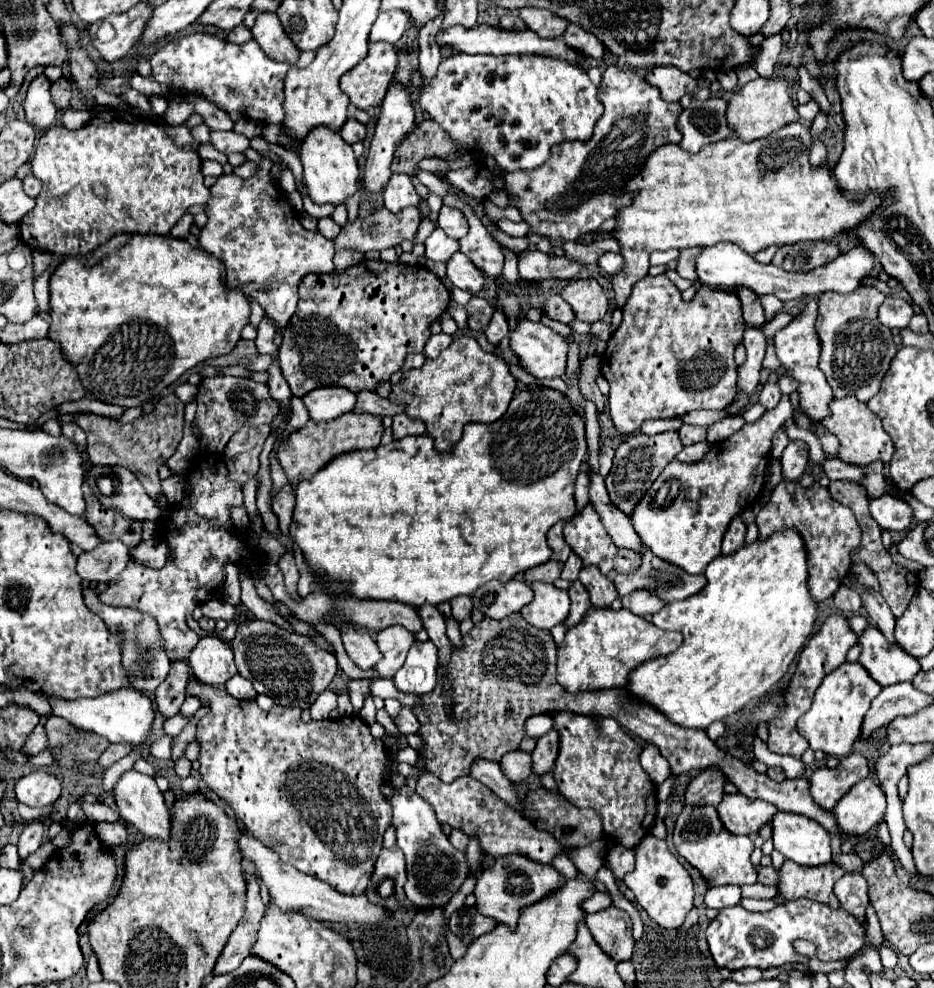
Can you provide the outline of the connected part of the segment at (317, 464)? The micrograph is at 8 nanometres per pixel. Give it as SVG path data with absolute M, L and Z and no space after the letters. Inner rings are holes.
M349 412L345 416L337 416L337 420L327 420L327 422L307 420L303 428L291 432L291 436L285 442L281 442L279 462L285 468L291 484L295 484L297 476L305 476L305 478L313 476L323 464L329 462L329 458L337 454L379 446L381 434L383 434L383 422L381 422L381 416L375 416L375 414Z

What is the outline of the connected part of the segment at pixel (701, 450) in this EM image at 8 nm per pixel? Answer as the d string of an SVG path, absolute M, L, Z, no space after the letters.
M709 442L685 446L685 448L675 456L675 460L679 460L679 462L697 462L697 460L701 460L701 458L705 456L707 450L709 450Z

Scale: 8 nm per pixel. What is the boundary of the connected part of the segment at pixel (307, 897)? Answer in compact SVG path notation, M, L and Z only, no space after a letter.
M241 830L239 848L241 848L243 858L247 858L255 866L255 870L259 872L263 884L269 888L271 902L279 910L285 910L285 912L291 910L291 914L299 912L305 918L313 918L313 920L357 922L357 924L375 924L375 922L381 922L381 920L387 918L387 914L379 906L371 904L367 900L367 896L347 896L347 894L341 894L341 892L333 890L329 884L325 884L323 880L317 880L317 878L313 878L309 874L301 874L293 866L285 864L271 848L267 848L259 838L255 838L247 830Z

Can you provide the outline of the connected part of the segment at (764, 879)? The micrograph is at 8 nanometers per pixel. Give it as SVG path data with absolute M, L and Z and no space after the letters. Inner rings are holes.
M757 864L755 870L757 870L757 882L777 886L777 870L773 866L761 866L761 864Z

